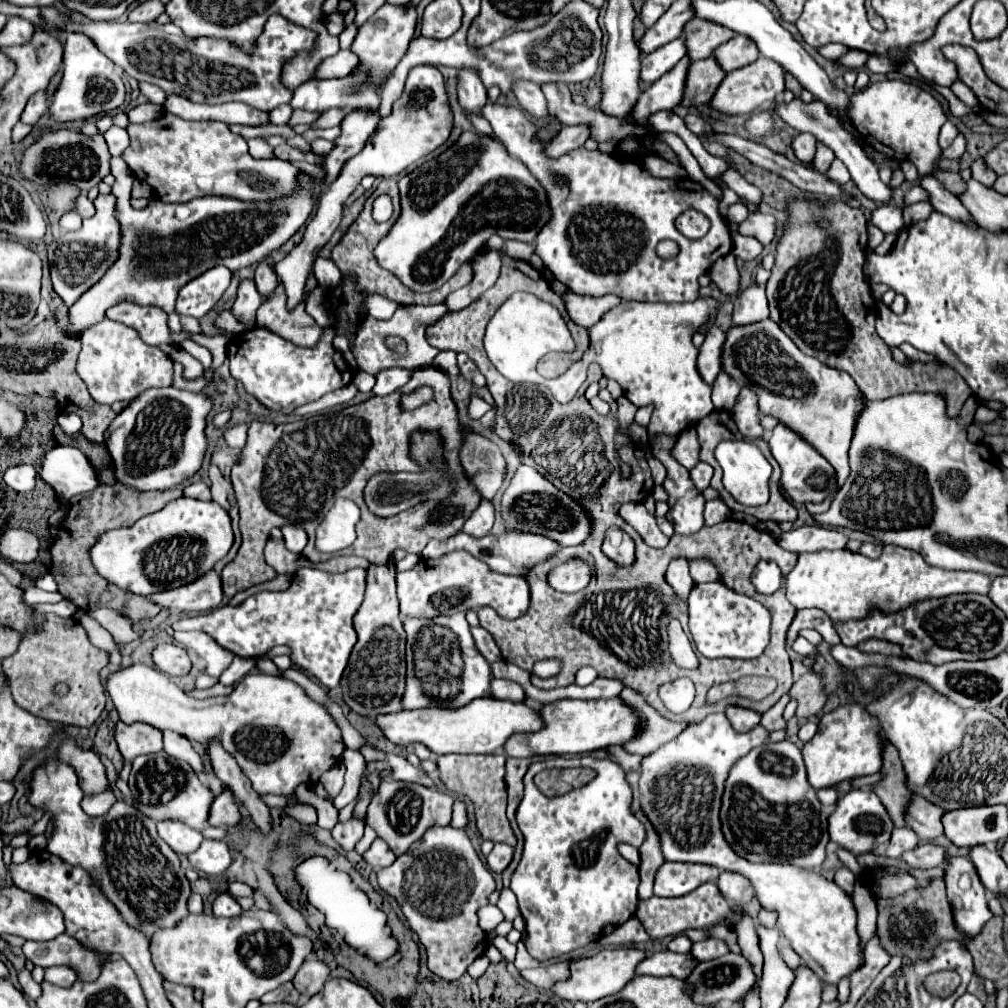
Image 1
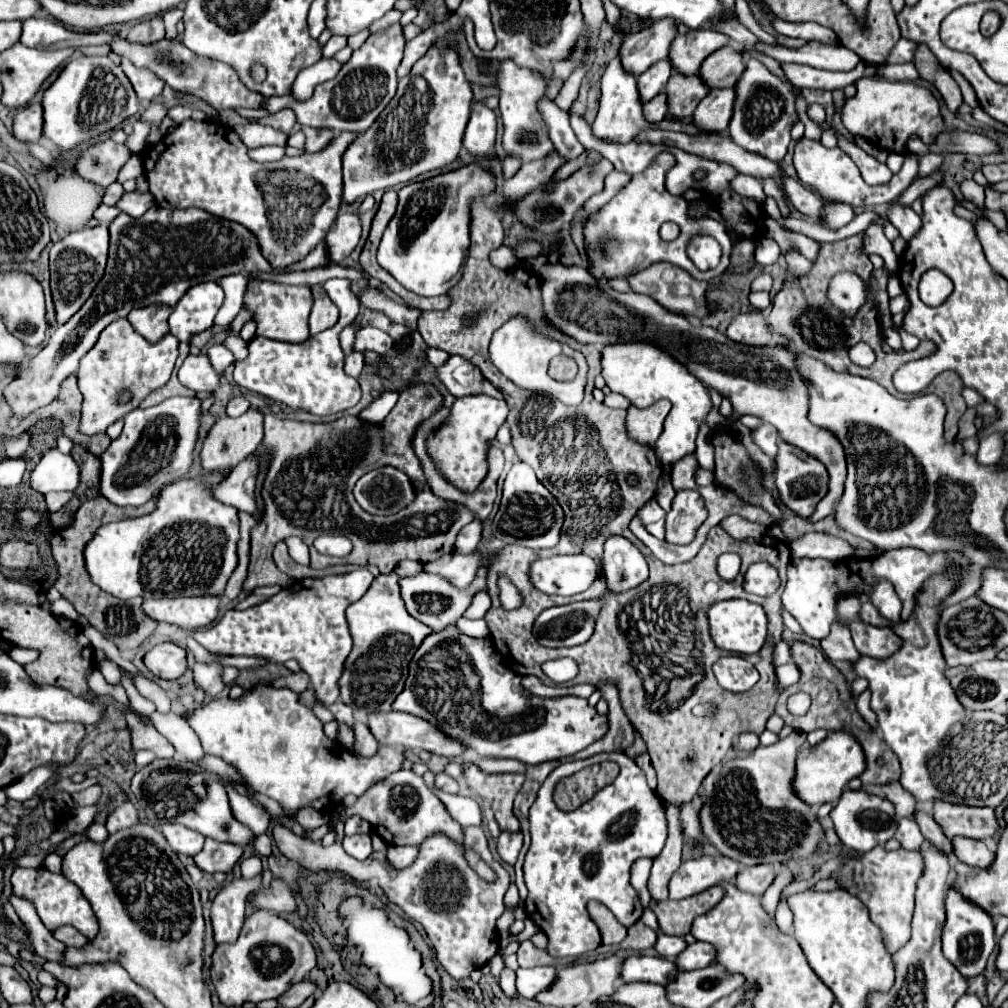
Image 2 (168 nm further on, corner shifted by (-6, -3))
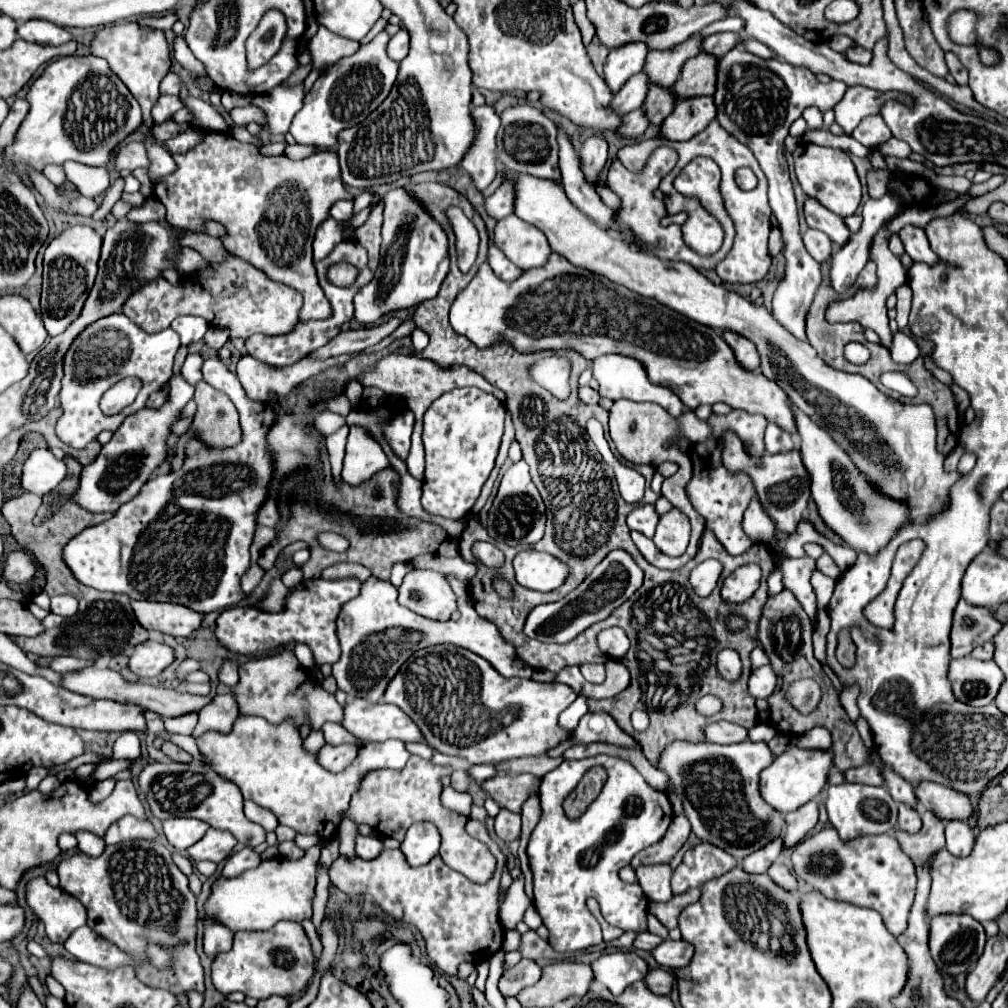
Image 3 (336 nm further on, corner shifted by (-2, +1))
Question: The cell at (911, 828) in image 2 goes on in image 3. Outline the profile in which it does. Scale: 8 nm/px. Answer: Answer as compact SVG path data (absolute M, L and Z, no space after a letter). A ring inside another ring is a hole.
M900 804L900 816L898 816L898 828L904 832L918 832L922 828L920 810L910 808L906 804Z

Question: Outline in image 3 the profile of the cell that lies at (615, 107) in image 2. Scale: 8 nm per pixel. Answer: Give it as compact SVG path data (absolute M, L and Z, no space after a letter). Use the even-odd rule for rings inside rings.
M598 136L588 138L582 146L582 150L578 152L580 168L592 186L600 184L600 174L606 164L606 154L608 154L608 144Z

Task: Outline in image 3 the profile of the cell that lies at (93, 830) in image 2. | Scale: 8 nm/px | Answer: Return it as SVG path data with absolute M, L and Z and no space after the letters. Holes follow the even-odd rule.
M76 832L76 838L78 838L78 848L84 854L92 856L92 858L98 858L104 852L104 848L106 848L104 840L94 836L94 834L90 834L90 832Z

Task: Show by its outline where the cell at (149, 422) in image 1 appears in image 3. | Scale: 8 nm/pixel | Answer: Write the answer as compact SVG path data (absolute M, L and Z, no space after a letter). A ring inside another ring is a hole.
M182 376L170 378L170 402L158 410L140 410L126 418L126 422L114 432L112 440L102 446L98 458L82 468L80 484L72 496L74 504L82 510L92 512L116 512L124 502L130 502L150 478L152 470L166 458L166 438L170 436L170 426L178 420L182 406L186 406L194 396L194 386Z

